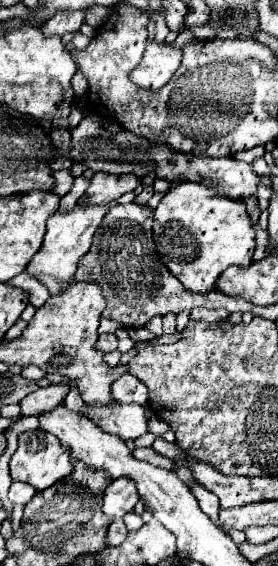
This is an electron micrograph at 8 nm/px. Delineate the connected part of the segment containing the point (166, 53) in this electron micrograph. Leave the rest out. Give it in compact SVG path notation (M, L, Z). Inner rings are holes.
M148 42L142 62L132 70L130 80L148 90L160 90L180 66L182 52L168 44Z

